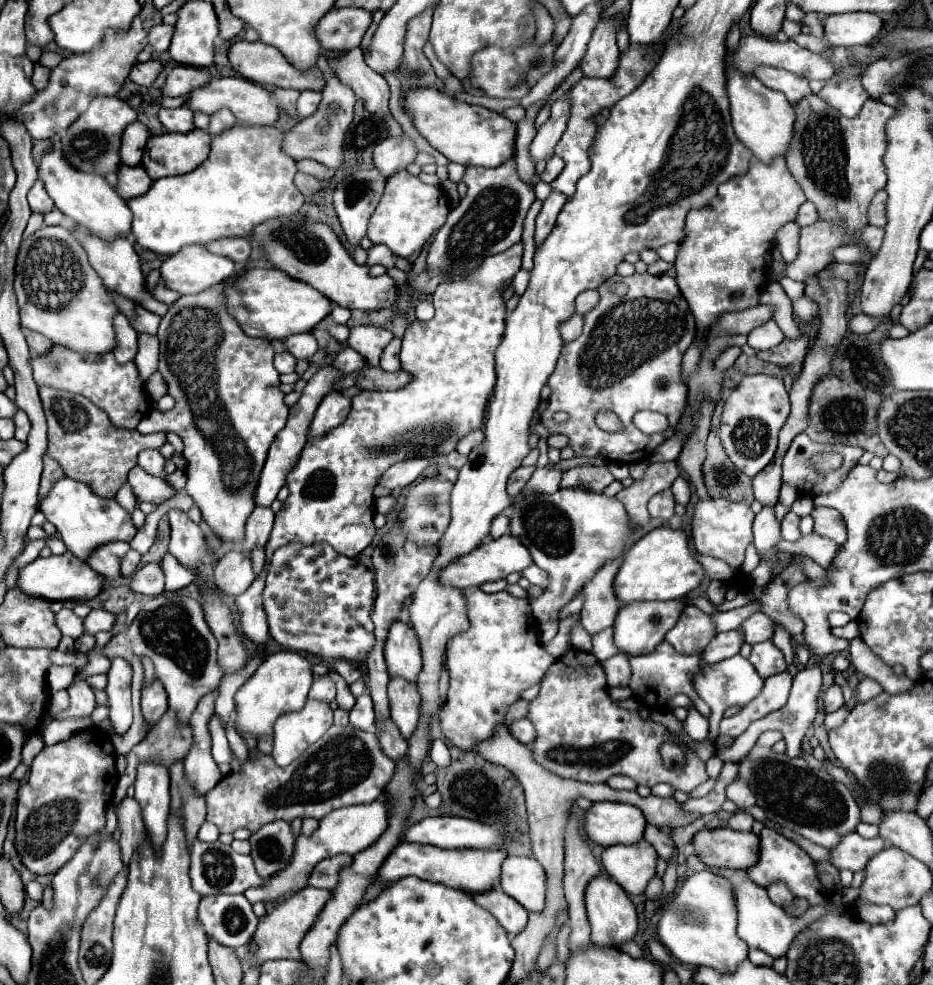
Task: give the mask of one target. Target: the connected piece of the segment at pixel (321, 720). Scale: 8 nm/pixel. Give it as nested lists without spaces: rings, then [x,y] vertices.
[[[308,698],[300,712],[280,716],[274,724],[272,758],[278,766],[296,760],[310,744],[314,744],[332,726],[332,710],[324,700]]]

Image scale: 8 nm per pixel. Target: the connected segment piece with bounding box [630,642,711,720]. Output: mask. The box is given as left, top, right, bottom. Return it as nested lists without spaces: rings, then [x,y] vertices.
[[[662,642],[656,652],[648,654],[648,656],[630,656],[630,666],[632,666],[632,682],[630,682],[630,688],[636,692],[636,696],[650,708],[656,708],[656,710],[664,710],[666,708],[666,700],[672,698],[674,694],[688,694],[692,700],[696,709],[707,720],[711,716],[710,707],[696,696],[694,688],[692,688],[692,682],[688,680],[702,664],[702,656],[700,654],[694,654],[694,656],[686,656],[686,654],[678,654],[668,642]]]

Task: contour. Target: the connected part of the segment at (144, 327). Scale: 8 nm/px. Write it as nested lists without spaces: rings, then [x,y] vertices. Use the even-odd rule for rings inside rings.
[[[136,306],[136,314],[138,314],[138,320],[132,324],[136,332],[144,332],[144,334],[150,334],[150,336],[156,336],[158,332],[158,324],[160,324],[160,316],[148,312],[146,308],[142,306]]]

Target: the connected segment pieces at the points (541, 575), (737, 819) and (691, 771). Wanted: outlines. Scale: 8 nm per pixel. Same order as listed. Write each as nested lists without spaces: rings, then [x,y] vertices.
[[[530,564],[530,566],[522,572],[522,576],[528,578],[530,584],[538,584],[538,586],[542,586],[542,588],[548,586],[548,576],[546,576],[546,572],[540,570],[536,564]]]
[[[736,812],[736,814],[732,814],[732,818],[728,820],[728,828],[732,828],[732,830],[752,830],[752,824],[754,824],[756,820],[750,816],[750,814],[746,814],[746,812]]]
[[[568,648],[566,654],[560,656],[552,664],[552,668],[548,668],[548,672],[544,674],[544,680],[540,680],[538,696],[528,704],[526,718],[532,720],[532,724],[536,728],[536,740],[530,748],[534,760],[560,778],[572,778],[578,782],[592,782],[594,784],[594,782],[606,782],[614,774],[624,774],[624,776],[630,776],[632,780],[636,780],[636,784],[648,782],[646,784],[648,788],[652,788],[660,782],[668,782],[676,790],[682,790],[686,794],[690,794],[696,786],[700,786],[708,780],[706,764],[688,748],[686,748],[688,764],[684,768],[680,768],[676,772],[664,768],[658,748],[672,734],[668,734],[668,730],[664,726],[660,726],[652,720],[644,720],[636,710],[620,708],[618,702],[608,696],[604,670],[602,670],[600,662],[590,652]]]

